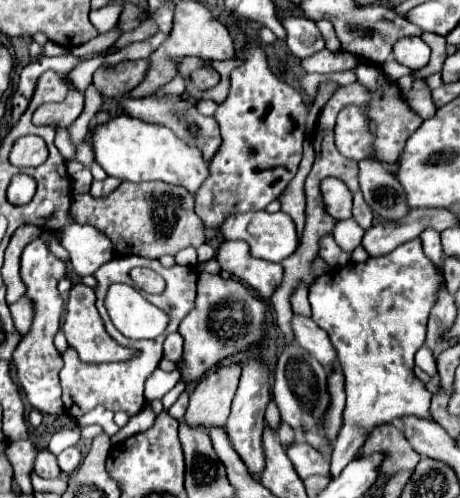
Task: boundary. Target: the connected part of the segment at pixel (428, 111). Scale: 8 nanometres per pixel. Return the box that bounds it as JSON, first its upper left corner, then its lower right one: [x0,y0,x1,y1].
[402,86,436,118]

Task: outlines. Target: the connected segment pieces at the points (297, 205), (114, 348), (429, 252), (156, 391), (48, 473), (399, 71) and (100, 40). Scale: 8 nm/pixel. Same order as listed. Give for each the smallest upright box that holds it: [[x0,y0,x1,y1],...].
[[278,140,314,234],[64,284,132,362],[420,228,444,266],[144,370,180,400],[34,448,60,478],[383,60,413,81],[70,25,122,56]]

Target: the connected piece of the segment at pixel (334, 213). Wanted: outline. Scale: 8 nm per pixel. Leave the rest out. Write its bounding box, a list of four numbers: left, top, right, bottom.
[320,178,352,220]

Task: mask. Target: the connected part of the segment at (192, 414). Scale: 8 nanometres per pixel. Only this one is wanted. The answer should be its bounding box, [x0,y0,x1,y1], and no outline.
[184,364,240,426]

